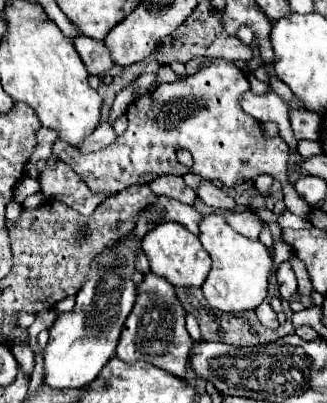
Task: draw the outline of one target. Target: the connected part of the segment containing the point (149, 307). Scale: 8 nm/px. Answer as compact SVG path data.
M146 273L144 281L138 283L138 301L134 303L134 313L130 313L124 323L116 355L126 363L146 361L176 377L184 377L192 343L194 341L186 331L186 311L174 293L174 287L166 279Z

